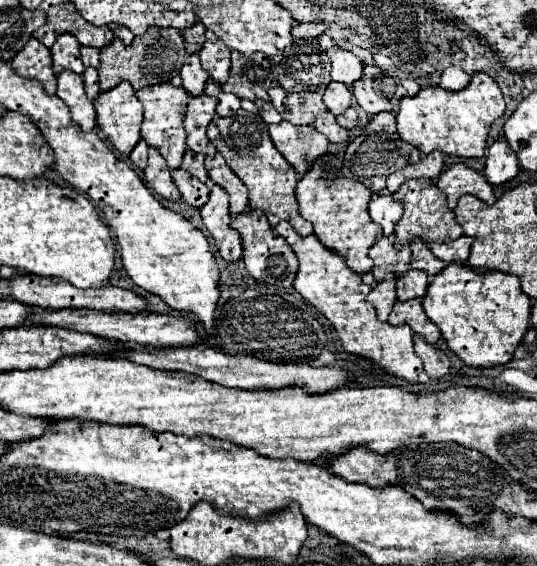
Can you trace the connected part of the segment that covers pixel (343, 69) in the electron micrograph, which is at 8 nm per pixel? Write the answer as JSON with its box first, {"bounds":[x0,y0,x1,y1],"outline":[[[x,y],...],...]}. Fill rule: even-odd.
{"bounds":[327,47,363,85],"outline":[[[331,47],[327,49],[327,55],[331,59],[331,77],[333,81],[341,81],[345,85],[351,85],[353,81],[359,79],[363,71],[363,63],[359,57],[355,57],[351,51],[341,49],[341,47]]]}

